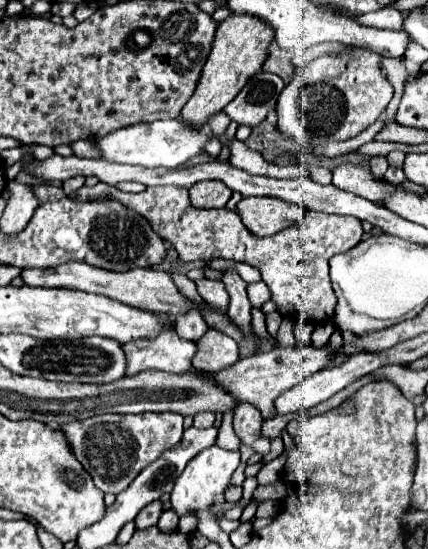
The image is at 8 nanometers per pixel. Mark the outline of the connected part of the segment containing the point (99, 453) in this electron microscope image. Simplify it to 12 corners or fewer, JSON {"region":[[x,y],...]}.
{"region":[[179,413],[61,427],[103,493],[121,493],[181,441]]}

